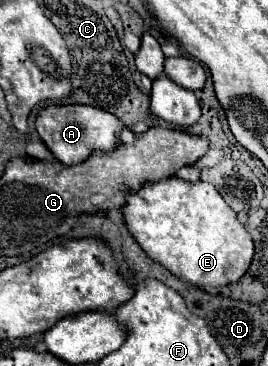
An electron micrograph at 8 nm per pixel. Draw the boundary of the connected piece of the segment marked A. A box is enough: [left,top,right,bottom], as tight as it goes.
[36,104,122,164]

